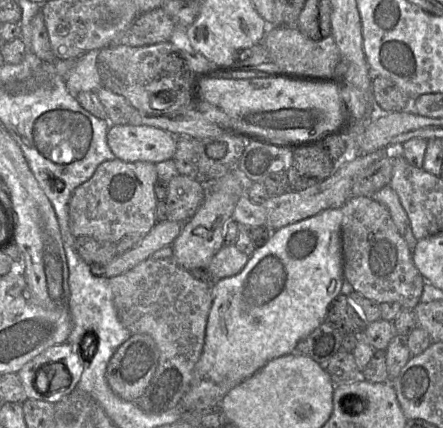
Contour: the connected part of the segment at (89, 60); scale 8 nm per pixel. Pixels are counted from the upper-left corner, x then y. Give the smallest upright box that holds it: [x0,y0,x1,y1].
[64,49,102,94]

